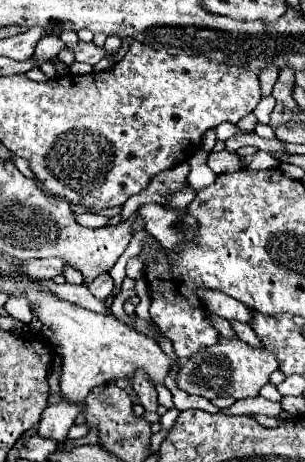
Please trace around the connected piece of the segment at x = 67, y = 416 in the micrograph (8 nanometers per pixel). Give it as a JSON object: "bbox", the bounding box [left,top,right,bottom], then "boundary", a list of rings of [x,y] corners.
{"bbox":[38,399,82,443],"boundary":[[[56,399],[42,411],[42,417],[38,423],[38,433],[42,437],[50,437],[58,443],[66,441],[68,429],[72,427],[72,423],[80,411],[82,411],[82,407],[78,403],[70,403],[66,399]]]}

